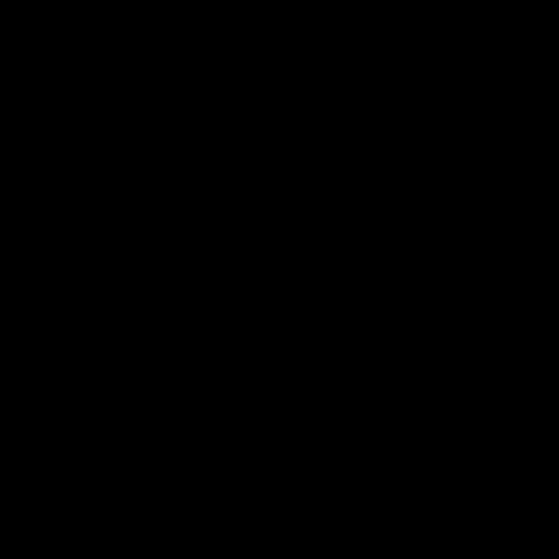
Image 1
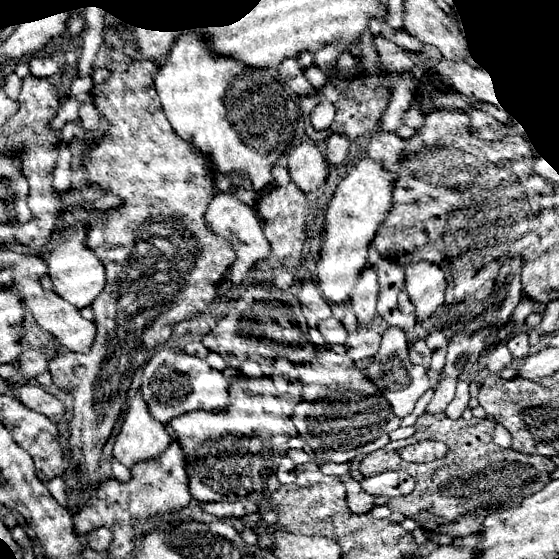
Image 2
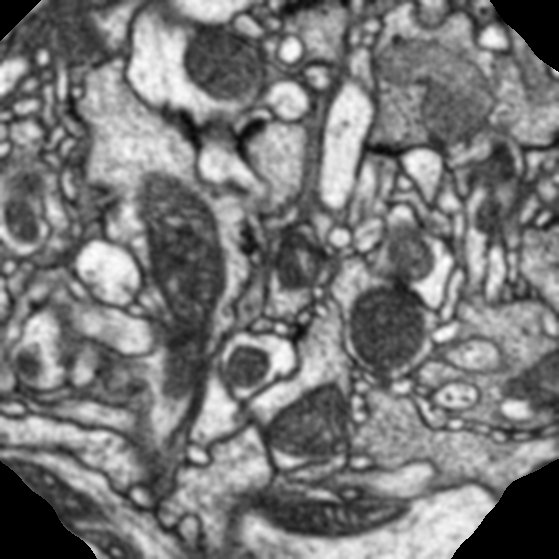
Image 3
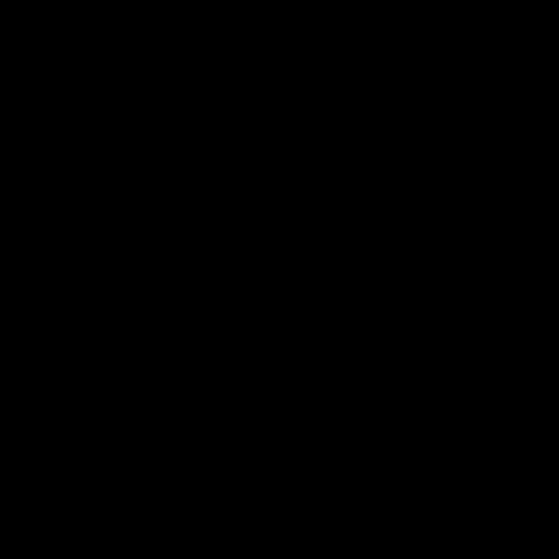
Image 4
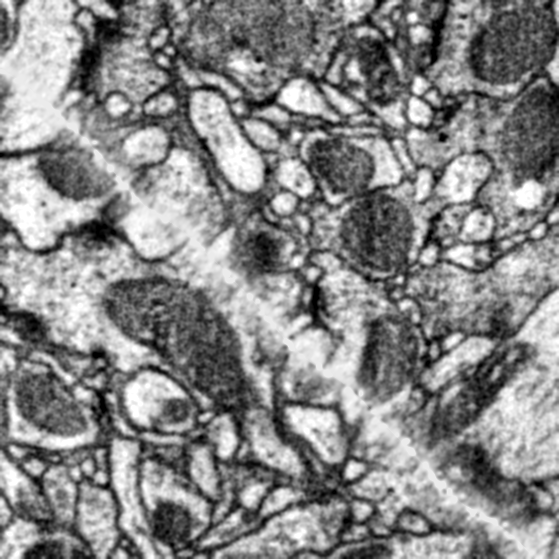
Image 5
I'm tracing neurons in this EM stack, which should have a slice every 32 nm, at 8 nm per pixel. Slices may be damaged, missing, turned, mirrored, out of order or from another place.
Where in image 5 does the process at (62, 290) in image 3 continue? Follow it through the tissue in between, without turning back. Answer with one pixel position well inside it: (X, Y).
(223, 431)

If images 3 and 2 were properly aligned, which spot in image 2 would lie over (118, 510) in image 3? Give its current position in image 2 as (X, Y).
(35, 496)

